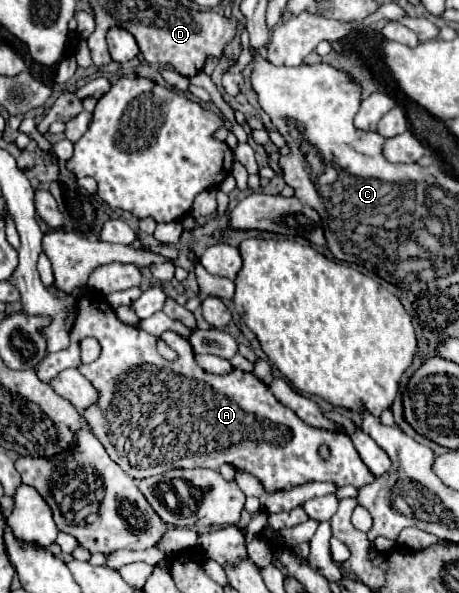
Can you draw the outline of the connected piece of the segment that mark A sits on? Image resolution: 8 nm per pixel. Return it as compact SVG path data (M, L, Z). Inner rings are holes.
M90 289L78 299L78 321L70 331L70 347L66 351L48 353L36 369L36 373L42 381L50 381L68 367L76 367L98 389L100 401L98 405L86 409L84 417L90 421L92 433L102 441L110 459L116 461L134 479L152 477L170 469L218 469L222 463L230 463L236 469L246 469L248 473L254 473L270 491L290 489L306 481L328 481L336 487L354 485L360 489L376 479L344 433L306 425L294 411L286 409L270 393L270 387L264 385L254 373L234 369L228 375L214 375L204 371L194 361L190 341L174 331L164 331L160 337L154 337L138 327L124 325L122 321L118 321L106 297L102 293L94 293L94 289ZM84 337L96 337L102 345L102 355L90 365L80 363L80 341ZM158 339L162 339L170 349L178 353L176 361L166 361L158 353ZM322 443L330 447L328 461L322 461L318 455L318 447Z

